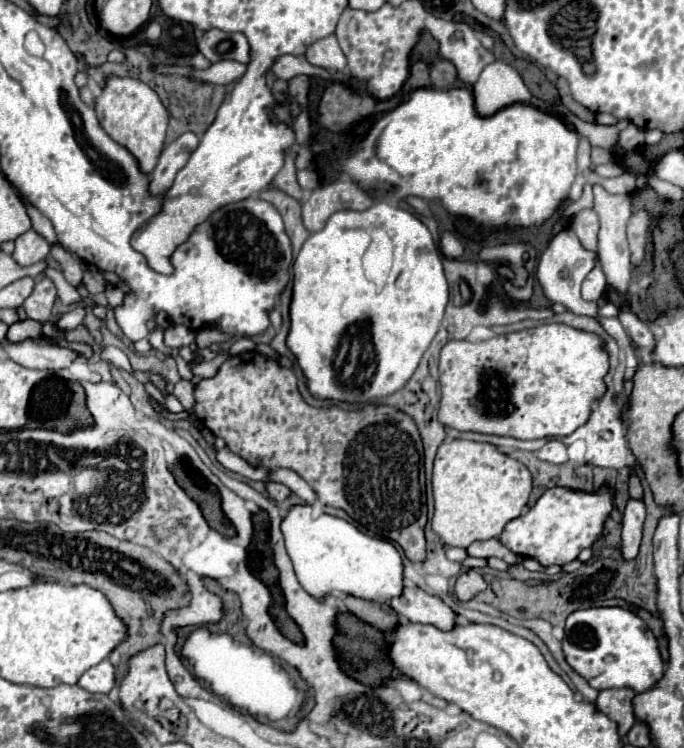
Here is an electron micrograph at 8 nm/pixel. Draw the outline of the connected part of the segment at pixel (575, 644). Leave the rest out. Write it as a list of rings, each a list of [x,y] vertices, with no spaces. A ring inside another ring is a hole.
[[[620,606],[574,610],[566,618],[562,650],[566,662],[596,690],[632,688],[648,690],[662,678],[664,662],[658,652],[658,642],[640,616]]]

